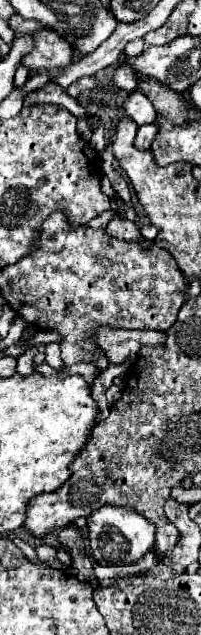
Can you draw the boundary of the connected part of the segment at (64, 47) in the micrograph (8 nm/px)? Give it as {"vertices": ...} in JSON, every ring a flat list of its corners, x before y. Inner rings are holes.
{"vertices":[[41,30,33,34,37,38,37,46,25,58,23,66,31,70,61,70,73,64,75,48,69,44,69,40,55,30]]}

